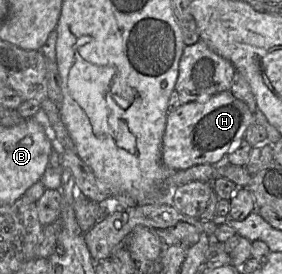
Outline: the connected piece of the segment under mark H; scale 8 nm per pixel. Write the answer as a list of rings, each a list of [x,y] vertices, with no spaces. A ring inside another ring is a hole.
[[[223,91],[203,101],[193,101],[170,110],[162,138],[162,162],[175,171],[202,164],[218,164],[245,138],[247,128],[256,122],[247,104]]]

